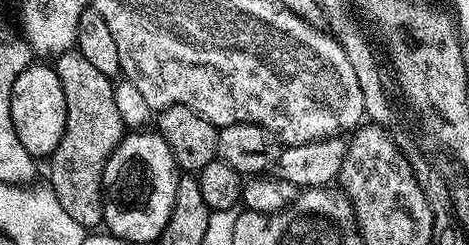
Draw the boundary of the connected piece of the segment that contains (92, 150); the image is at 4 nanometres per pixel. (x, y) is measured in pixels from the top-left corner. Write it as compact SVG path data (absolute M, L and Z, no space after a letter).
M78 49L61 53L53 63L57 77L61 81L61 89L65 89L65 133L57 145L57 149L49 156L51 163L51 179L49 186L53 193L57 193L57 201L61 201L61 209L77 221L77 225L88 229L95 229L103 223L103 174L109 157L117 149L125 134L121 121L121 113L117 113L117 97L115 96L115 83L100 73L85 58Z

